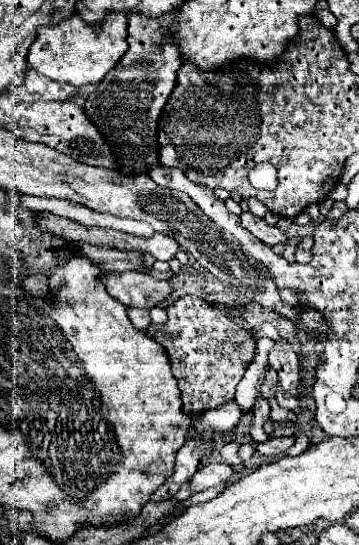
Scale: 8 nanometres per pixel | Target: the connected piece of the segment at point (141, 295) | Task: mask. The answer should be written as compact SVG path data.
M108 272L104 278L108 292L130 308L152 308L170 298L170 280L158 280L142 272Z

